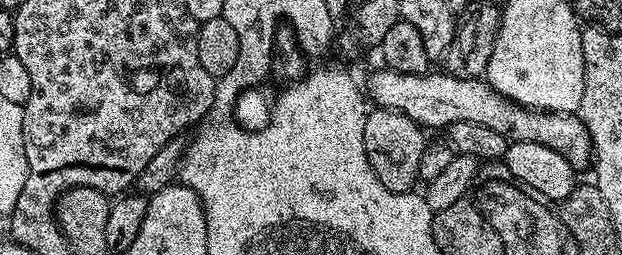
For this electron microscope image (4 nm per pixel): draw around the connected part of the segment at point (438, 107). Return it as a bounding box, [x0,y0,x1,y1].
[366,70,592,170]

